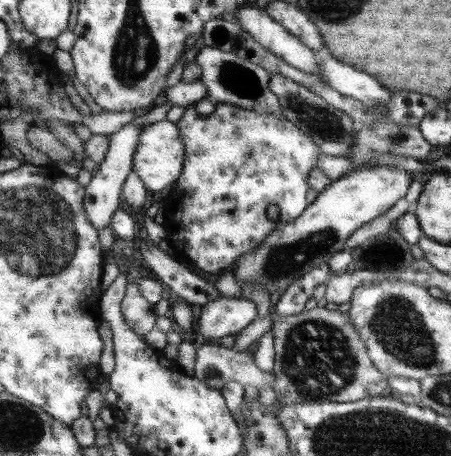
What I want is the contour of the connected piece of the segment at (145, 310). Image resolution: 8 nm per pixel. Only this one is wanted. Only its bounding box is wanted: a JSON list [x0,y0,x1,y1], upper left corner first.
[123,281,155,336]

